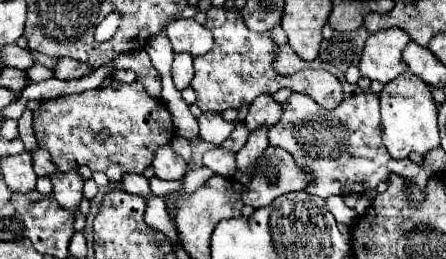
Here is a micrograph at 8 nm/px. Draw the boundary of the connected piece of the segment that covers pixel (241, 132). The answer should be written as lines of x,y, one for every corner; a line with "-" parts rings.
238,121
234,125
234,131
230,133
230,137
222,143
222,147
226,147
226,149
230,149
230,151
236,153
246,143
246,139
248,139
248,129
246,129
244,121

